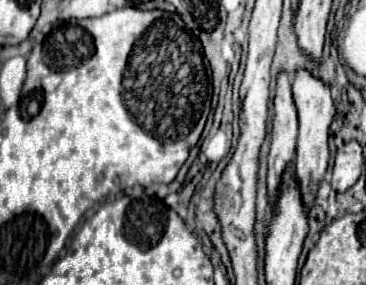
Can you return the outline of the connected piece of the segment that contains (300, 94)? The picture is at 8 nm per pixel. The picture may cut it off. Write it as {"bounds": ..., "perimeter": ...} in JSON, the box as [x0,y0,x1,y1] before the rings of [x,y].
{"bounds":[294,71,336,209],"perimeter":[[[298,71],[294,79],[294,103],[298,109],[298,157],[296,157],[296,181],[300,185],[302,203],[306,209],[312,207],[318,193],[318,183],[328,169],[328,127],[336,113],[330,87],[312,77],[308,71]]]}

